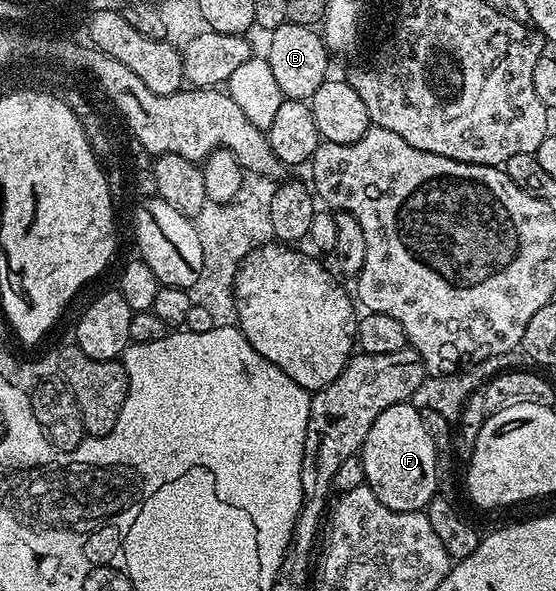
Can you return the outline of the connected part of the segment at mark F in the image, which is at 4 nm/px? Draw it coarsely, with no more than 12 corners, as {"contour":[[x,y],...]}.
{"contour":[[392,404],[368,428],[365,485],[396,512],[439,493],[423,411]]}

